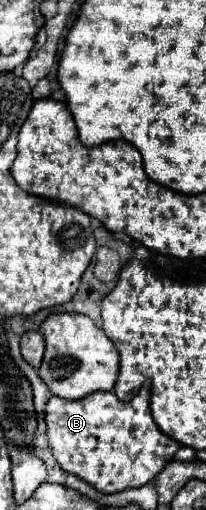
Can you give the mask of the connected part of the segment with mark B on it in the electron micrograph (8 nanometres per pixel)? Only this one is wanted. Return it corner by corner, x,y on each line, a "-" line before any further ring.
144,386
130,402
122,402
114,392
88,394
82,400
52,396
46,404
48,442
58,464
92,484
100,492
122,492
148,484
182,448
158,430
150,412
150,388

